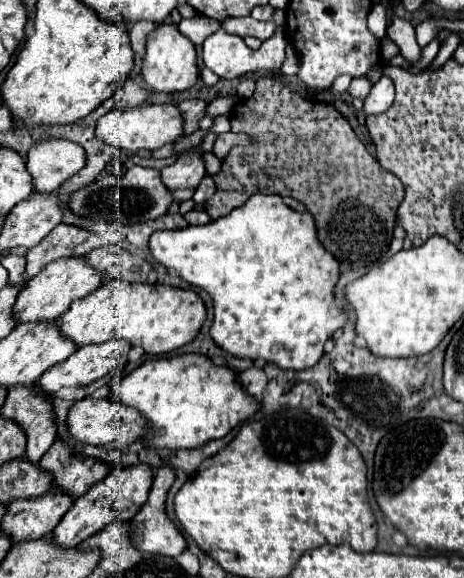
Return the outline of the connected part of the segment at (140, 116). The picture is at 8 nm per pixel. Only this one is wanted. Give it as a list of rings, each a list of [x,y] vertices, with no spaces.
[[[143,103],[133,109],[111,109],[97,121],[97,139],[113,145],[117,149],[159,149],[167,143],[173,143],[183,133],[183,117],[176,105]]]

